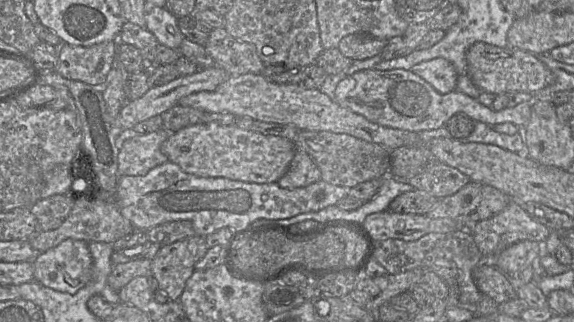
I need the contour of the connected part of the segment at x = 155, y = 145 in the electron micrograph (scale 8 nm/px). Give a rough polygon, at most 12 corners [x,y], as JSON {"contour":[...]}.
{"contour":[[126,131],[119,176],[144,176],[168,161],[161,146],[170,132]]}

